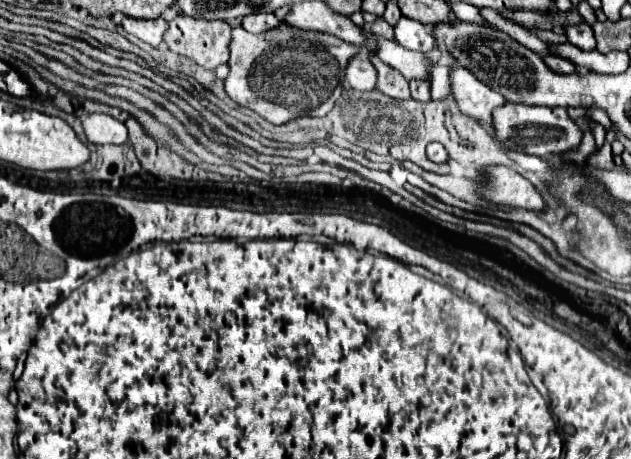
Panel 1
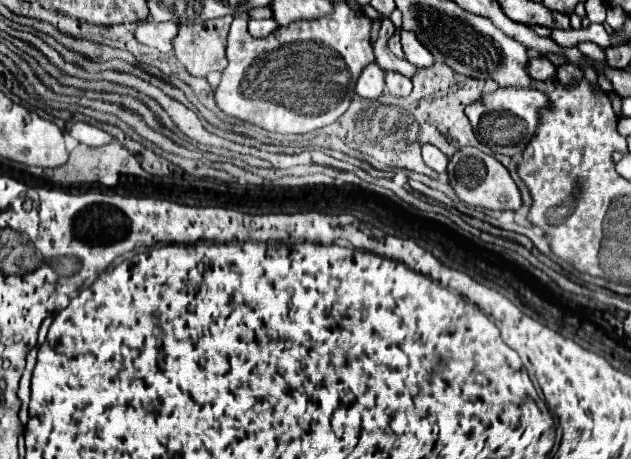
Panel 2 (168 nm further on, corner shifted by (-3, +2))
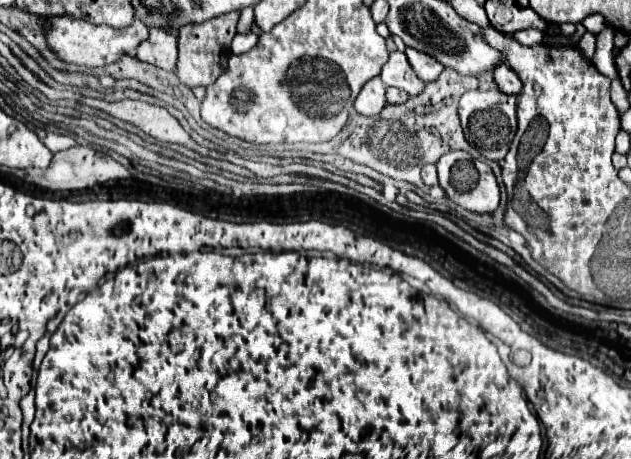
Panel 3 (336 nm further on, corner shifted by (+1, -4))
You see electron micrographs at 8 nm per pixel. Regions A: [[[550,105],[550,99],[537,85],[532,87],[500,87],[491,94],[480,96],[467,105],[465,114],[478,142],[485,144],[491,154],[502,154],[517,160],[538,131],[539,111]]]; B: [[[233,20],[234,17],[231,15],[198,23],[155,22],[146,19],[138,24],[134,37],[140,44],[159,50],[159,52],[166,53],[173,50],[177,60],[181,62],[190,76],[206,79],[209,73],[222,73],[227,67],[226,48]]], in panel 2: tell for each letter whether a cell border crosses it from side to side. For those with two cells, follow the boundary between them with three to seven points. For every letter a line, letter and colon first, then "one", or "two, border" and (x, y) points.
A: one
B: two, border (178, 23), (176, 35), (172, 40), (173, 49)

